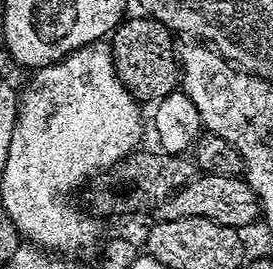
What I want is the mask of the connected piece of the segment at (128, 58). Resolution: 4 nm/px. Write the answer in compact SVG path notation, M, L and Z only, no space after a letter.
M150 16L142 17L128 17L115 27L109 38L111 61L115 64L116 74L134 98L143 104L155 104L180 85L181 63L177 57L176 39L172 31Z

